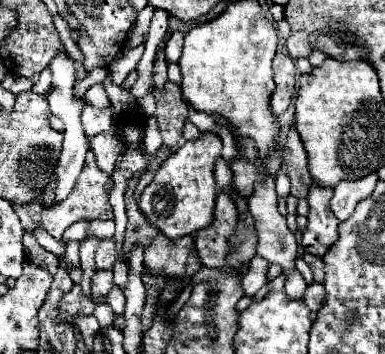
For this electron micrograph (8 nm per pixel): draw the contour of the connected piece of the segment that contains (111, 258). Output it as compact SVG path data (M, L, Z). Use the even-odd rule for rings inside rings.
M104 239L99 244L100 251L95 257L95 264L98 269L109 269L113 268L116 259L115 253L115 240Z

